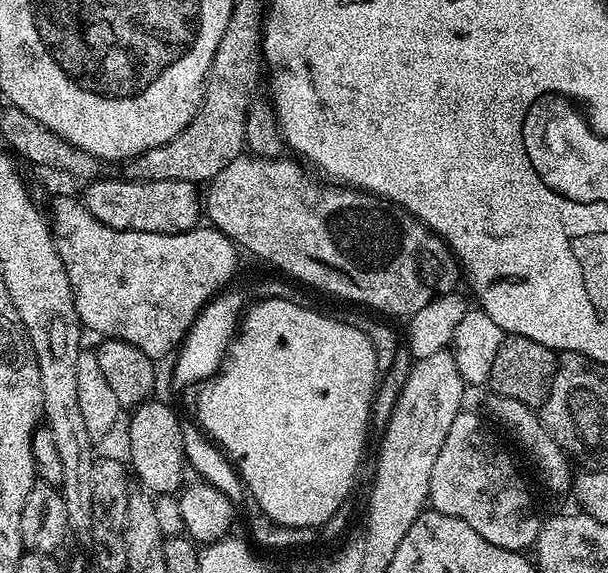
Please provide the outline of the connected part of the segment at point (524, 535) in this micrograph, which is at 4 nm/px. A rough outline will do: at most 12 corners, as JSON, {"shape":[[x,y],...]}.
{"shape":[[475,412],[433,465],[434,511],[523,552],[541,516],[518,462]]}

